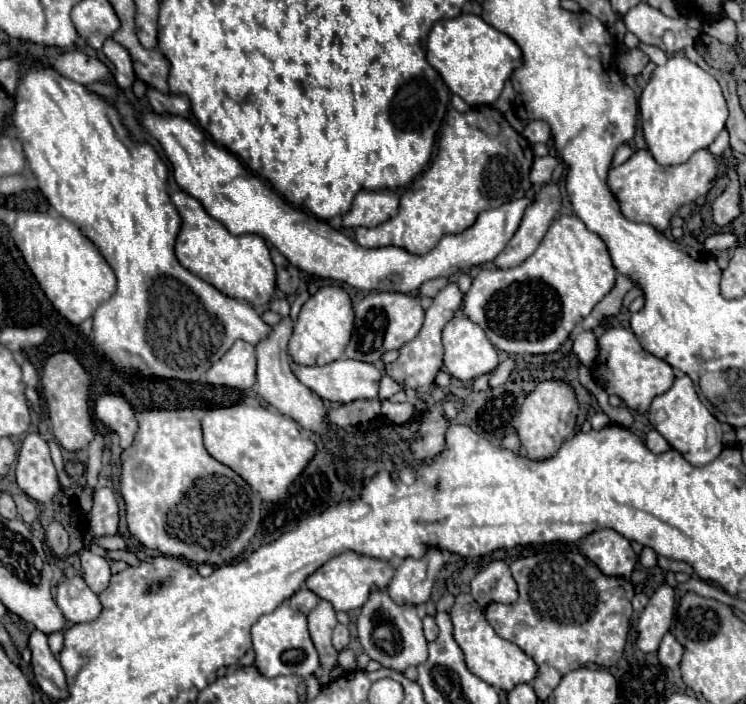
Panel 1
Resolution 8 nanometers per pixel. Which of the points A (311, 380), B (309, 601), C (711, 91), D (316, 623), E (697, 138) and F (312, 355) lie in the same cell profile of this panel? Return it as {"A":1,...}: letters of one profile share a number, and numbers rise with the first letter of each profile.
{"A":1,"B":2,"C":3,"D":4,"E":3,"F":5}

